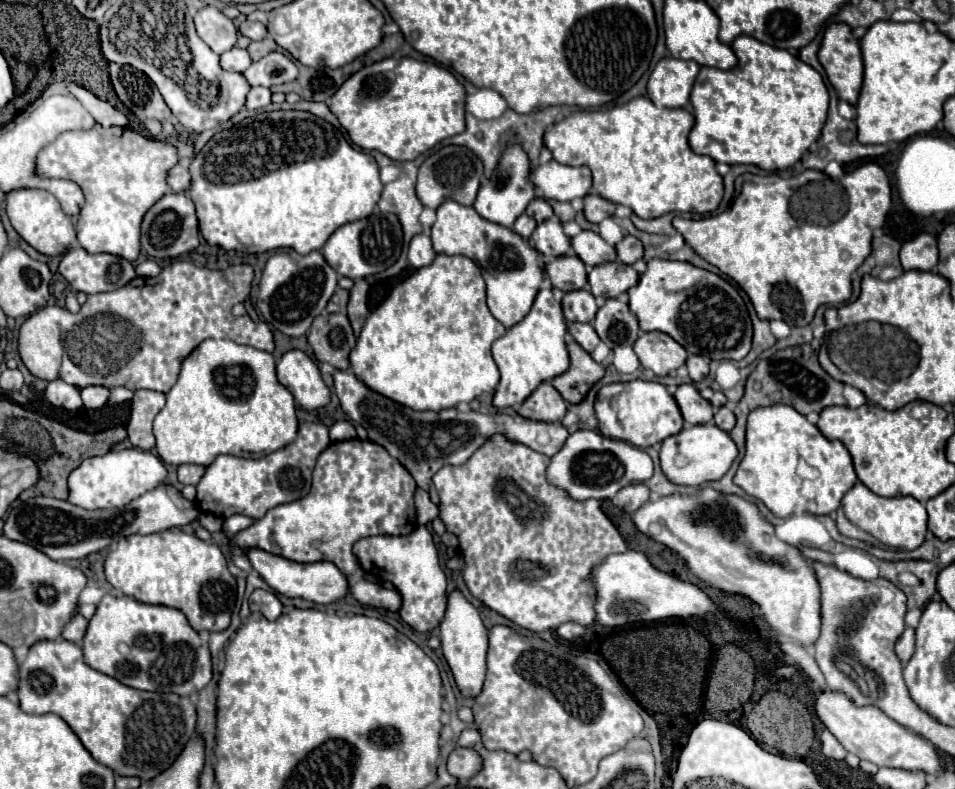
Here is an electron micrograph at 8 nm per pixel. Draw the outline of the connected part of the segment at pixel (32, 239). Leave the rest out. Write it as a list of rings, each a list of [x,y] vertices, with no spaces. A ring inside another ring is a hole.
[[[20,188],[8,192],[6,200],[6,214],[14,226],[14,230],[38,252],[46,256],[60,256],[64,254],[74,242],[76,242],[76,230],[70,222],[70,218],[62,212],[60,202],[44,190],[34,188]]]

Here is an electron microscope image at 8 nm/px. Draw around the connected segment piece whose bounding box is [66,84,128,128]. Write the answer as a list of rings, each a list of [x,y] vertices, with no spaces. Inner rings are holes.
[[[66,84],[66,86],[84,104],[84,108],[94,116],[94,120],[98,124],[104,124],[104,128],[108,128],[108,126],[128,126],[128,118],[122,112],[118,112],[114,106],[110,106],[108,102],[96,98],[94,94],[90,94],[88,90],[84,90],[76,84]]]

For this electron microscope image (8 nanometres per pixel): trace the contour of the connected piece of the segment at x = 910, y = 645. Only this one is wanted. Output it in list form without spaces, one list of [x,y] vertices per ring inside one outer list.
[[[906,628],[896,642],[896,656],[902,664],[906,664],[912,654],[914,654],[914,630]]]

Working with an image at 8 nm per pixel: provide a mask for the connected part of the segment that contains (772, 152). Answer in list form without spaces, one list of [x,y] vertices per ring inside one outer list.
[[[738,36],[732,42],[738,66],[722,72],[716,68],[702,68],[696,76],[690,104],[694,108],[694,128],[688,136],[690,148],[696,154],[706,154],[714,162],[724,164],[754,164],[762,170],[786,170],[794,166],[802,154],[816,142],[826,122],[828,90],[822,76],[800,58],[786,50],[768,46],[750,36]]]

